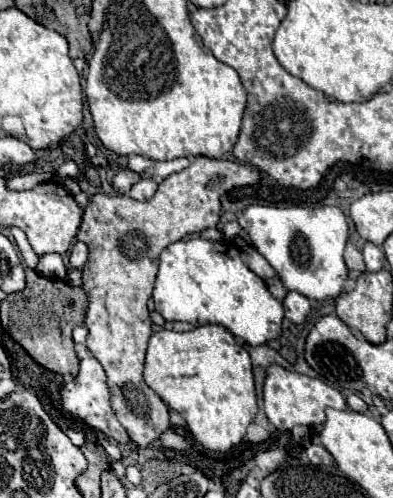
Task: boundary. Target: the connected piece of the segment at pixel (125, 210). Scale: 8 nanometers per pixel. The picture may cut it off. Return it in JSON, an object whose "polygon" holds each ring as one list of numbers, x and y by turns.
{"polygon":[[198,155,186,169,166,177,148,201,134,201,128,195,110,197,100,191,90,197,84,209,78,241,84,241,90,249,82,275,88,293,84,323,90,333,86,345,108,375,110,403,116,419,140,447,148,447,170,427,166,403,144,383,146,347,152,335,146,303,156,281,156,267,146,267,146,261,156,263,156,257,168,243,216,227,222,189,254,185,258,181,260,171,252,165]]}

